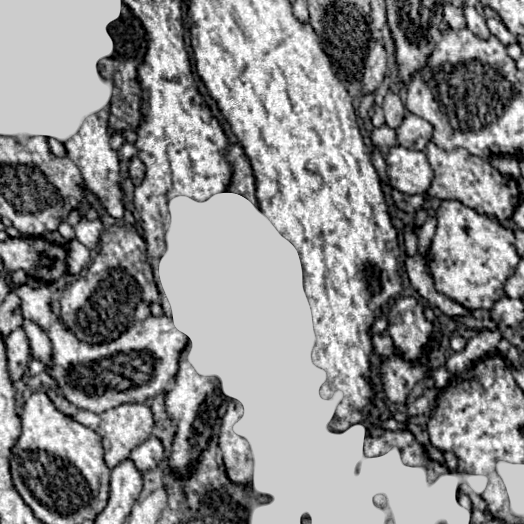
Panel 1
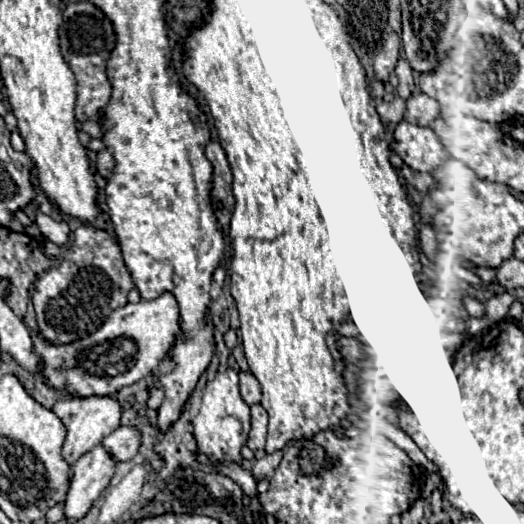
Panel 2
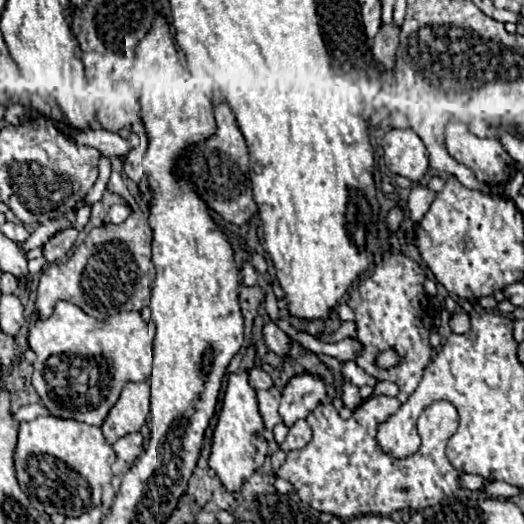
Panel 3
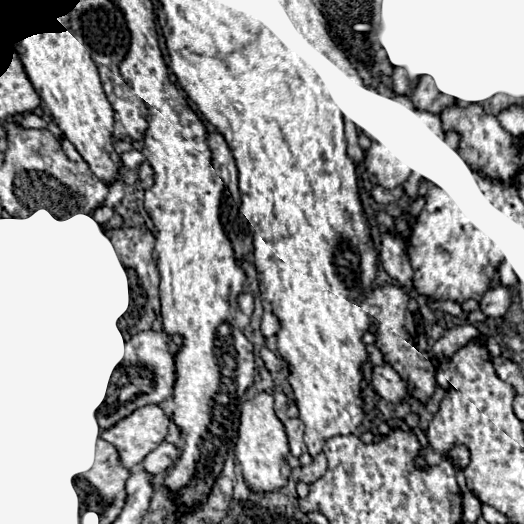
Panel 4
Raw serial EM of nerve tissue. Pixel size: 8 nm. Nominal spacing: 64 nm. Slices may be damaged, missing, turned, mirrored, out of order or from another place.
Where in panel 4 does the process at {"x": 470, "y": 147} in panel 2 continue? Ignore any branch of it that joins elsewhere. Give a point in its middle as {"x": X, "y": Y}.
{"x": 481, "y": 141}

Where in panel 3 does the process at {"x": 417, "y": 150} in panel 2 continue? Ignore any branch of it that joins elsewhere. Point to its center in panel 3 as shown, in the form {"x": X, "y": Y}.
{"x": 405, "y": 153}

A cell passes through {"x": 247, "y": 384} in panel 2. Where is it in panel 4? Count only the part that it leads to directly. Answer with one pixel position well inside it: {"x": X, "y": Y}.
{"x": 286, "y": 408}

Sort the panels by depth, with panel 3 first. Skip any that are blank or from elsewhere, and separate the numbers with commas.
3, 4, 1, 2

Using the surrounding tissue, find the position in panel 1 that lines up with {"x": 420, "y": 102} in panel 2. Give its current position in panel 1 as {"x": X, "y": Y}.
{"x": 408, "y": 122}

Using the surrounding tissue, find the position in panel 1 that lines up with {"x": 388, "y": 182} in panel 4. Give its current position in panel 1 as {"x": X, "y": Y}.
{"x": 408, "y": 191}

